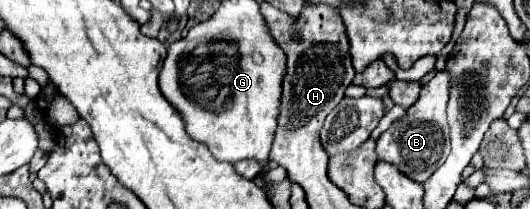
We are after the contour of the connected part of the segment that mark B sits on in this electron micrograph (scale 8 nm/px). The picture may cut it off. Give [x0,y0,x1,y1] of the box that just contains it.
[377,71,449,183]

